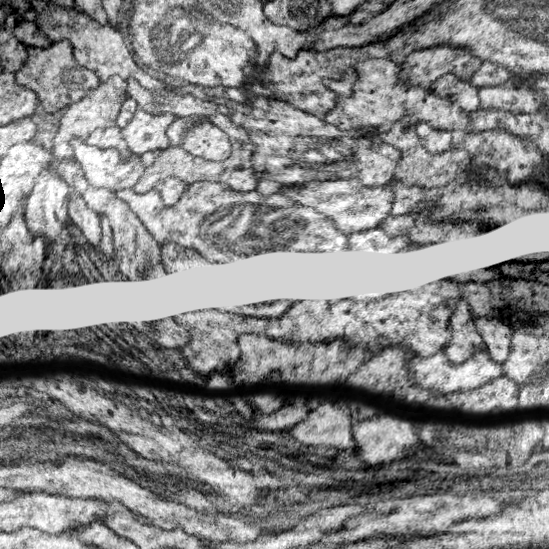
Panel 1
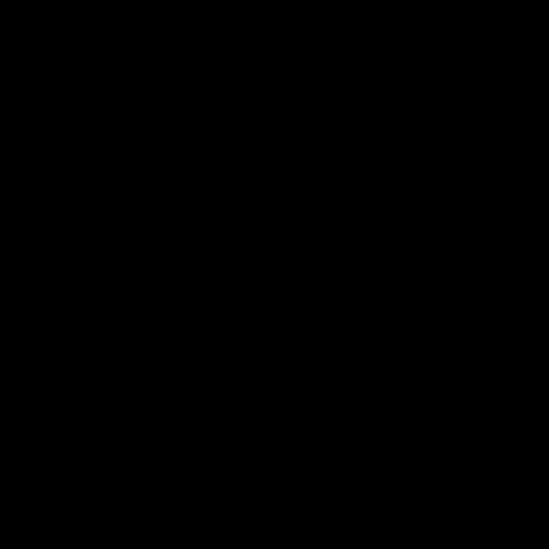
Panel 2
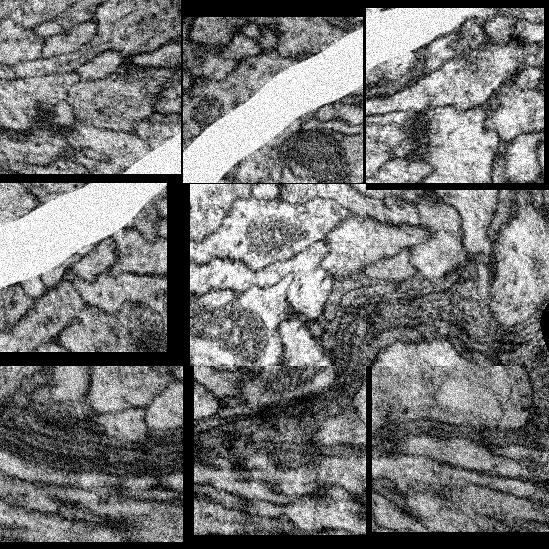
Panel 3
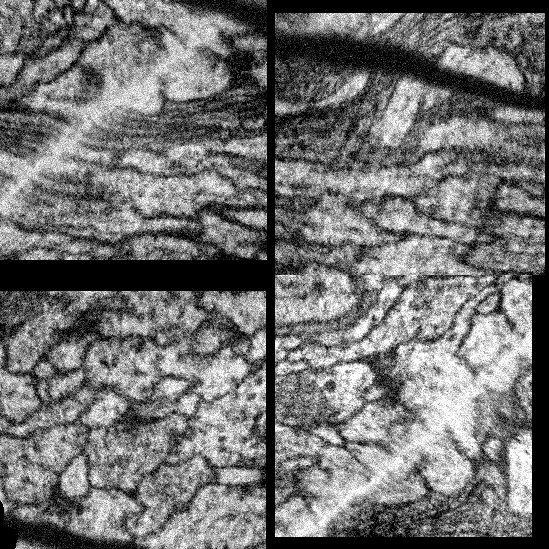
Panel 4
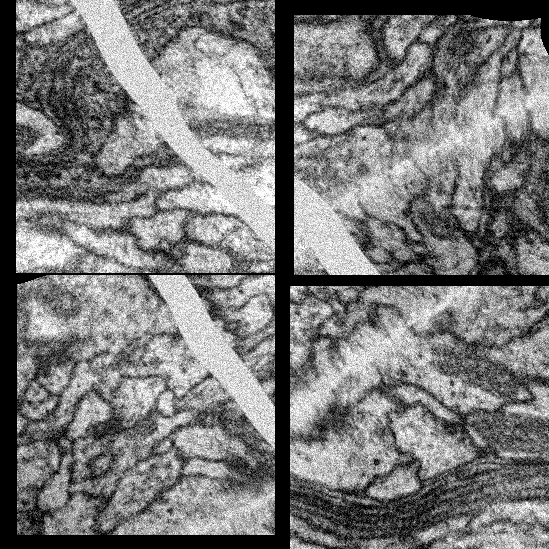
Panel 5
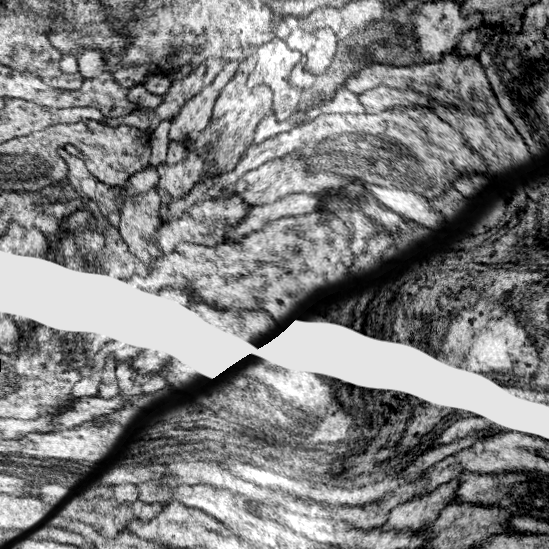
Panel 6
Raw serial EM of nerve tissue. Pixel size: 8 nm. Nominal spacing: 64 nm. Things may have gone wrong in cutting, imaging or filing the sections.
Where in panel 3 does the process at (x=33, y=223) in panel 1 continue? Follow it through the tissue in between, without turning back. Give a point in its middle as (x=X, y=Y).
(x=454, y=141)

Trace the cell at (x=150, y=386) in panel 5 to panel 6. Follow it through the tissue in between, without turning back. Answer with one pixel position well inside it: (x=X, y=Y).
(x=234, y=118)

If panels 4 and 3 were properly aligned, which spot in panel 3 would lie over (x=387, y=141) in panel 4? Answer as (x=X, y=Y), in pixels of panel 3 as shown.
(x=355, y=433)

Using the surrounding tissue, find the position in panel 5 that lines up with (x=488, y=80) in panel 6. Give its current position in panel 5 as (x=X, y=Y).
(x=434, y=70)

